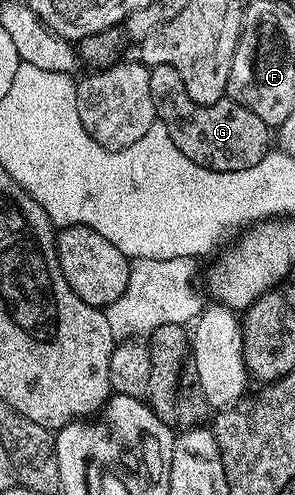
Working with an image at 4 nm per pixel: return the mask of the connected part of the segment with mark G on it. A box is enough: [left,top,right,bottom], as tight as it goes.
[150,66,272,172]

